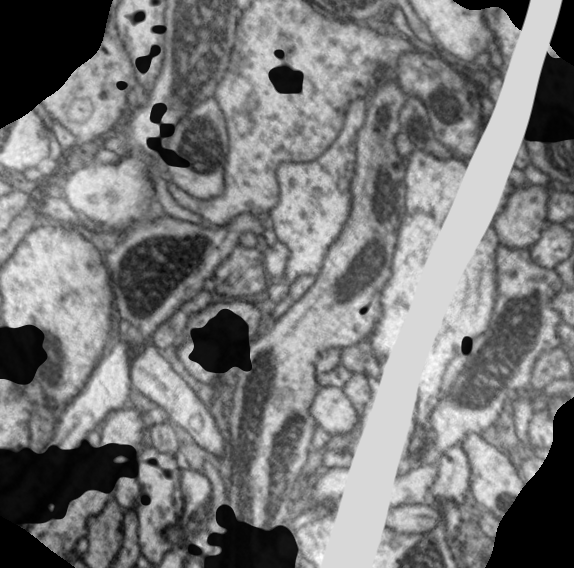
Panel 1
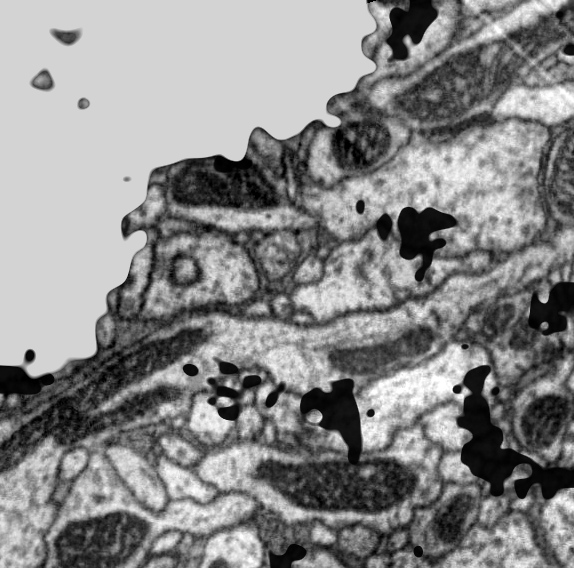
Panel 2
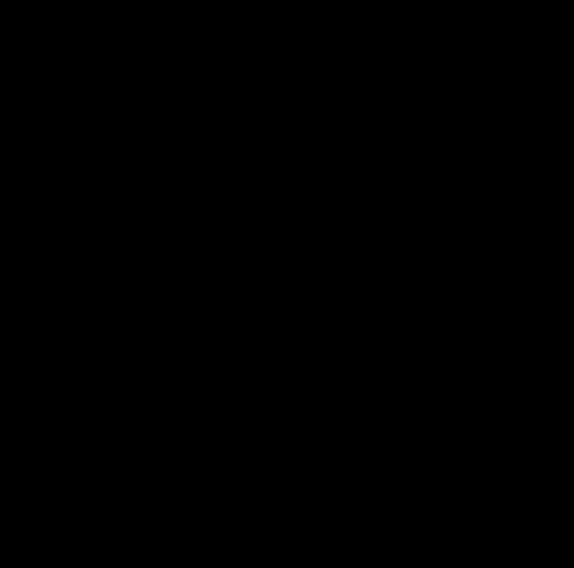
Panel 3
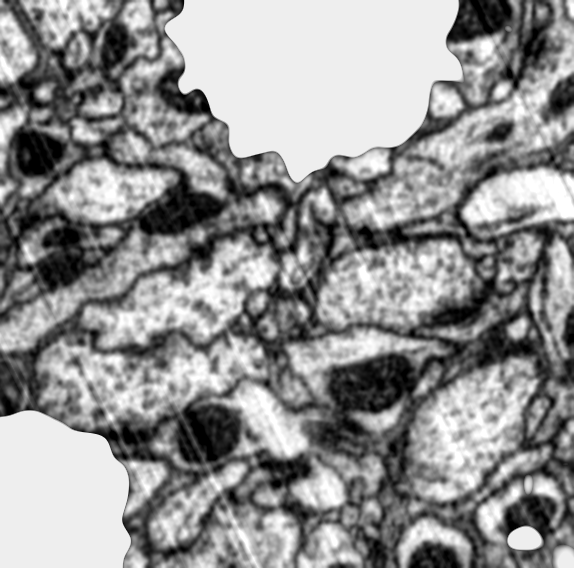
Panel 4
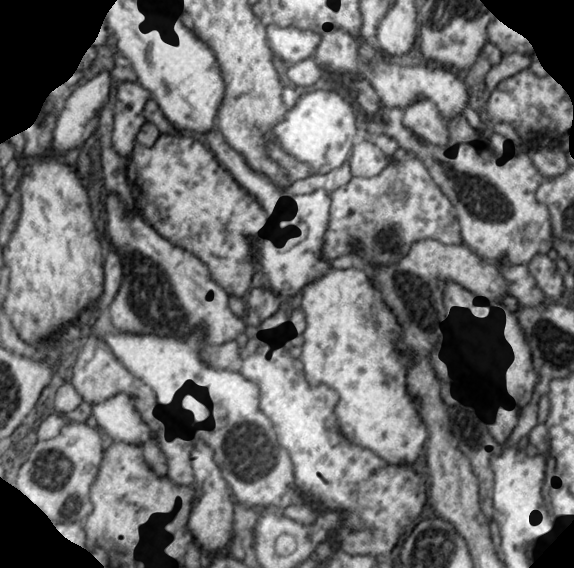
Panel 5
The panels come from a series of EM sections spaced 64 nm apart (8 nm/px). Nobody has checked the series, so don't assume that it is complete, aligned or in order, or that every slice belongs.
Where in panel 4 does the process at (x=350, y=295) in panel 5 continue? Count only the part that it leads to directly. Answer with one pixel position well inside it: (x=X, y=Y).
(x=202, y=298)

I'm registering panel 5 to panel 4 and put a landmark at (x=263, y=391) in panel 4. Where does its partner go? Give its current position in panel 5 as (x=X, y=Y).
(x=234, y=379)

